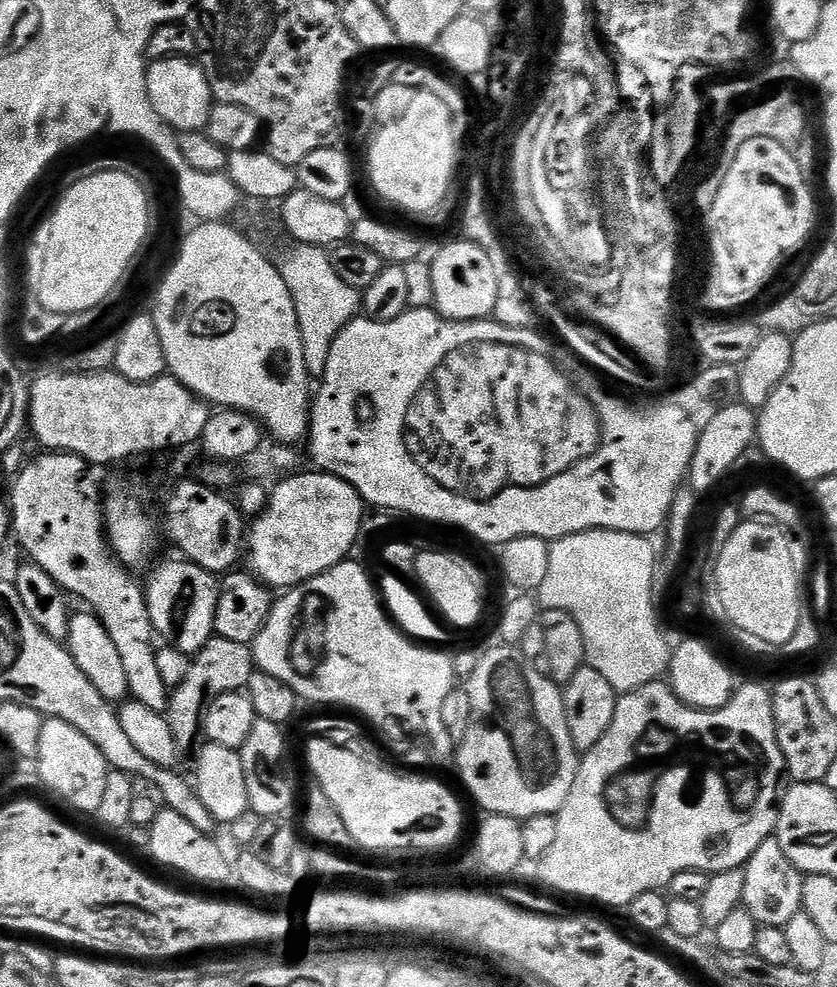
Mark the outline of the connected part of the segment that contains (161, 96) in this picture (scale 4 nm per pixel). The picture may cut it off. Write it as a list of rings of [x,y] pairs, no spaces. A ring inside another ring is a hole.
[[[175,56],[151,61],[144,74],[144,85],[150,106],[154,106],[158,118],[169,128],[180,134],[207,129],[214,97],[203,67],[195,59]]]

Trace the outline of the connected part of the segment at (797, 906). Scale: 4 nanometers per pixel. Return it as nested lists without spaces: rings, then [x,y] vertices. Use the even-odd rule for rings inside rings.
[[[774,838],[762,842],[754,854],[750,854],[747,864],[744,865],[744,877],[746,886],[742,890],[742,907],[754,918],[754,922],[761,928],[782,928],[794,914],[802,911],[802,886],[805,873],[799,872],[786,858],[782,846]]]

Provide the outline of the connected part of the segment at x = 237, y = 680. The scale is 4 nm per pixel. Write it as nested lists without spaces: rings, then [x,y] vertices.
[[[213,635],[206,646],[202,646],[202,650],[191,657],[191,661],[190,674],[186,674],[185,681],[177,688],[171,689],[166,713],[176,746],[184,754],[188,754],[188,751],[191,753],[197,747],[196,739],[199,741],[203,737],[204,711],[210,702],[227,692],[244,692],[252,673],[257,671],[256,657],[252,655],[249,645],[230,642],[230,638],[218,635]]]

